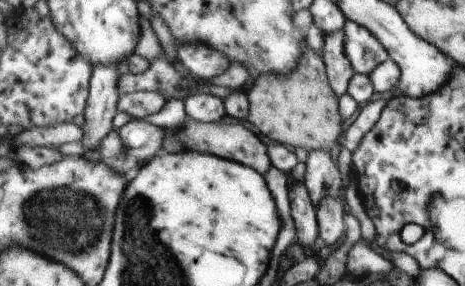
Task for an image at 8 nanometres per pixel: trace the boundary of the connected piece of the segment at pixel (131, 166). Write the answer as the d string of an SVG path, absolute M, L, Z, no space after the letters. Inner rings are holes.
M134 121L126 123L119 129L124 143L121 157L110 163L120 175L132 178L138 168L160 154L166 138L166 130L150 122Z

